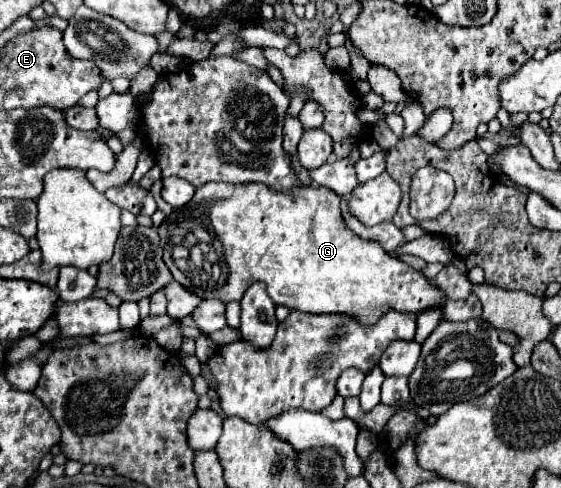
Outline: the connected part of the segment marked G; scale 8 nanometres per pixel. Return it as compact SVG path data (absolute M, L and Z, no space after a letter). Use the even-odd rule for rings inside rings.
M205 183L199 187L197 197L209 203L207 217L211 225L231 225L231 231L227 233L215 231L223 243L227 269L215 269L213 277L205 273L207 267L201 267L201 271L189 269L189 249L197 245L197 239L187 229L189 215L185 209L177 209L167 219L163 219L159 225L159 237L163 247L163 261L173 279L183 287L189 287L189 291L197 293L201 299L221 299L227 305L231 301L239 301L253 281L261 281L267 285L269 297L275 301L275 305L285 305L305 313L349 313L355 315L361 323L375 323L377 317L391 307L405 313L419 313L427 307L443 305L447 301L445 295L435 285L431 285L427 277L419 273L417 279L417 271L413 267L403 263L399 257L389 257L389 253L385 253L377 241L365 241L357 237L345 225L345 219L341 219L341 197L327 187L303 185L281 193L269 189L263 183Z

